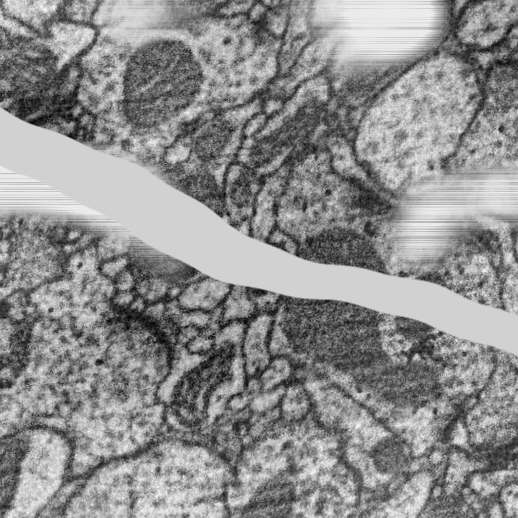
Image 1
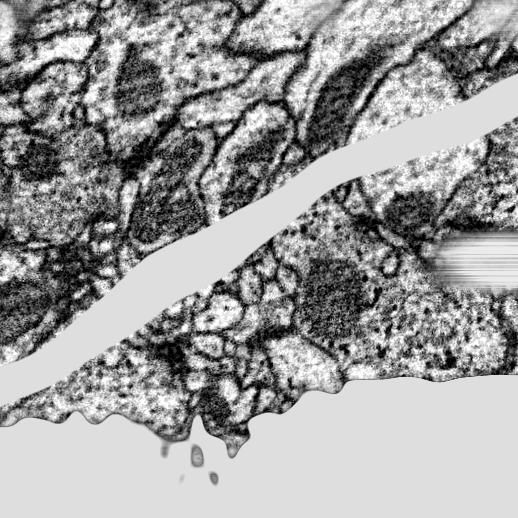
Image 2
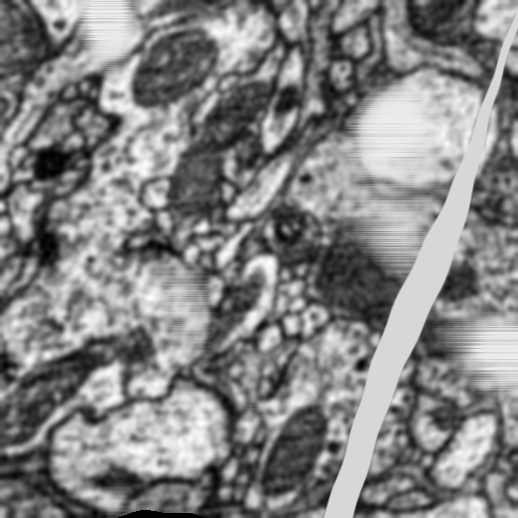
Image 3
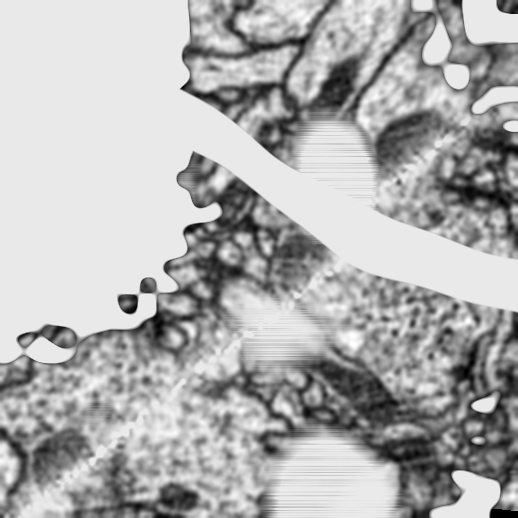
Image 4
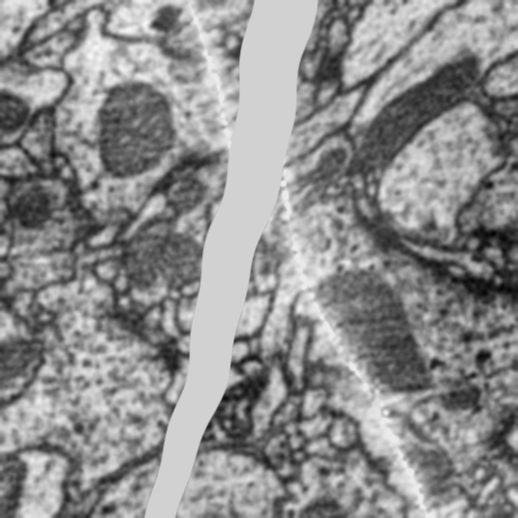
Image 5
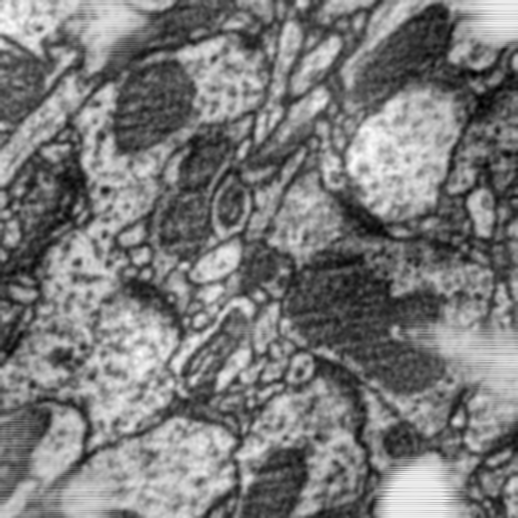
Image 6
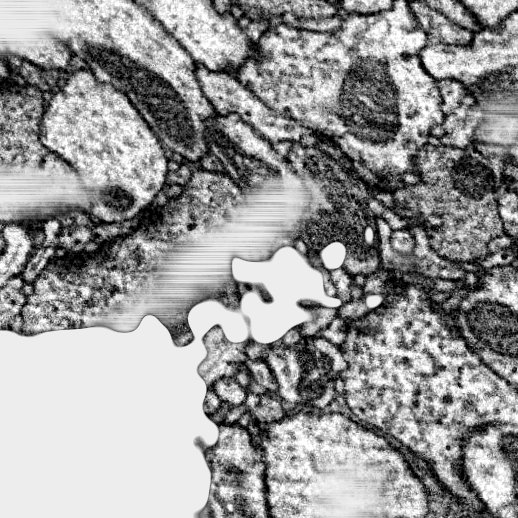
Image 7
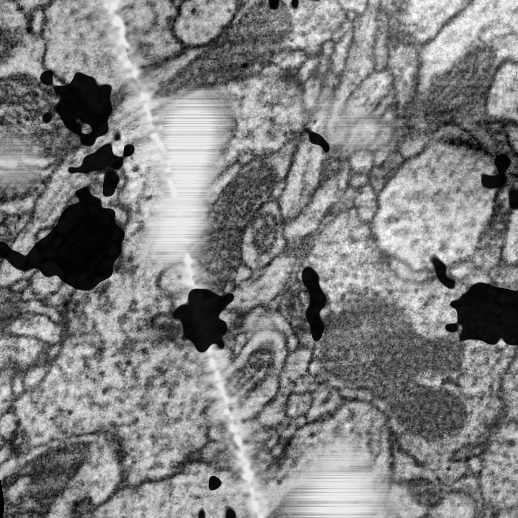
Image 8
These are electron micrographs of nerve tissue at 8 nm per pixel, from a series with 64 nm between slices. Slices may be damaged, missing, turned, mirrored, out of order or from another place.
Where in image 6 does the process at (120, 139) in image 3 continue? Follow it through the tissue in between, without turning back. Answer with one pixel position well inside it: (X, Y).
(106, 345)

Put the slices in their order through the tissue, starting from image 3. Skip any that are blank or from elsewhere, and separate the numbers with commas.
3, 8, 6, 1, 5, 7, 2, 4

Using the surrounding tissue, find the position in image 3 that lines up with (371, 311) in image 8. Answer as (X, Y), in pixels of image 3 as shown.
(359, 232)

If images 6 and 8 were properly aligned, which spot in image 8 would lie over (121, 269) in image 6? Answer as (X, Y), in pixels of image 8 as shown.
(158, 313)

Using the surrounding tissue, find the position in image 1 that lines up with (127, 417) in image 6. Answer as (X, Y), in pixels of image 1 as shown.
(117, 441)

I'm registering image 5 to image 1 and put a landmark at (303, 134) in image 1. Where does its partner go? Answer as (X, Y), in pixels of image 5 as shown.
(326, 180)

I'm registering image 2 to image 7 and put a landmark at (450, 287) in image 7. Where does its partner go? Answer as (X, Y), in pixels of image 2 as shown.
(59, 271)

